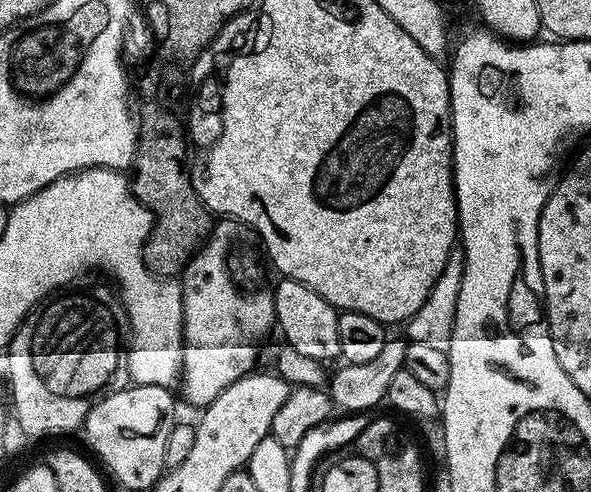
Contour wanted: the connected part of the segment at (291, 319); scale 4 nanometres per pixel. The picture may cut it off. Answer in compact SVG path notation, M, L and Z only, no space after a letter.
M281 278L280 284L272 291L272 300L276 310L275 326L284 334L283 342L293 346L302 357L310 357L327 361L327 359L340 359L340 342L338 341L338 321L341 312L336 310L326 297L314 293L302 281Z

